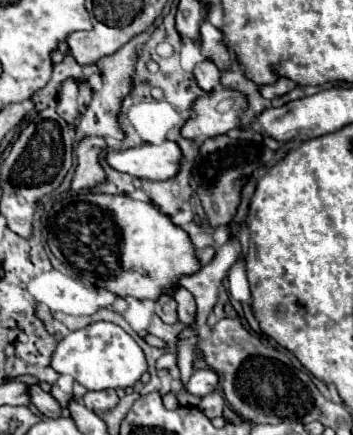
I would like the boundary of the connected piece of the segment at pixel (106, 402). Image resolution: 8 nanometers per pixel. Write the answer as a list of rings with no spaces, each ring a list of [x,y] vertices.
[[[114,389],[88,391],[88,393],[82,397],[82,403],[84,403],[88,409],[100,413],[100,411],[108,411],[108,409],[116,407],[116,403],[118,403],[118,395],[116,395]]]

